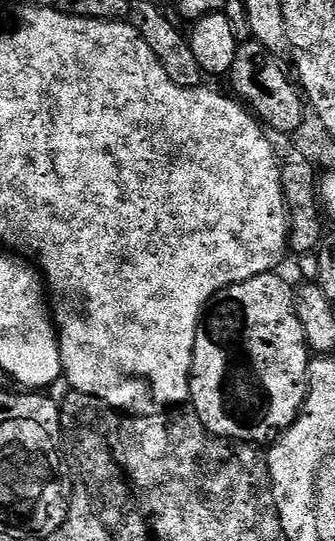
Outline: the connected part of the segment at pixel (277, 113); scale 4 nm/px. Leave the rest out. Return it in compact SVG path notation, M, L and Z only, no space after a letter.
M248 40L240 45L237 60L233 60L229 81L231 81L232 88L235 89L234 97L267 130L293 135L304 118L305 98L300 87L293 81L292 75L291 78L287 75L286 68L279 61L280 59L270 50L266 50L261 43Z

